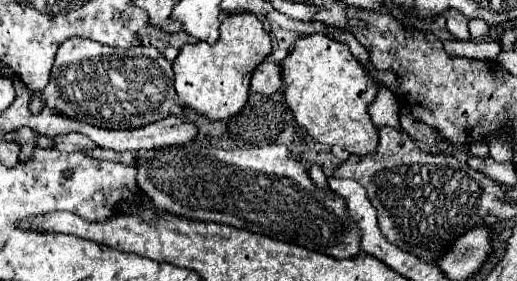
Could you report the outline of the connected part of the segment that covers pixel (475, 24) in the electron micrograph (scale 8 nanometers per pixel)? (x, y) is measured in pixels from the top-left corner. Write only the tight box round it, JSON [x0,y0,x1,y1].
[469,20,489,42]

